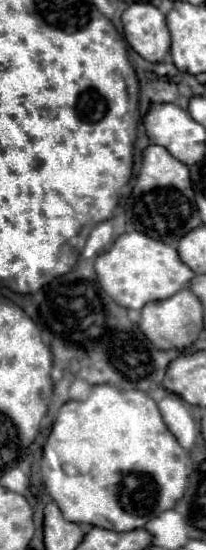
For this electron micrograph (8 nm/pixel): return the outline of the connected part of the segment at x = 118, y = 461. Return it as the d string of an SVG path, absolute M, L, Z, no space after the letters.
M94 385L88 399L68 401L62 405L54 427L44 445L40 473L46 491L60 507L64 519L72 523L88 523L110 531L132 531L144 527L152 517L172 509L184 495L184 471L188 477L188 451L184 465L184 449L168 431L158 405L144 391L118 389L114 385Z

